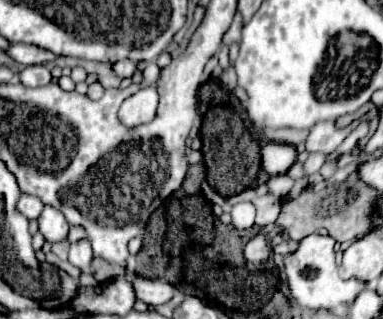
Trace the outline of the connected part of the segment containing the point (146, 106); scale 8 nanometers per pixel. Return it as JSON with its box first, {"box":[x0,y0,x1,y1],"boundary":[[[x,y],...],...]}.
{"box":[119,86,159,126],"boundary":[[[149,86],[143,88],[139,92],[135,92],[133,96],[129,96],[119,110],[119,120],[125,126],[139,126],[145,122],[151,122],[155,118],[157,112],[157,104],[159,104],[159,96],[157,96],[157,88]]]}

